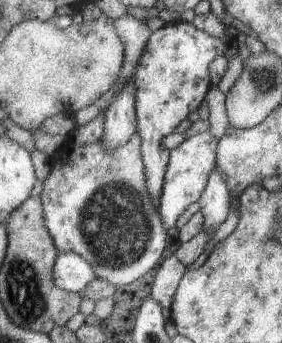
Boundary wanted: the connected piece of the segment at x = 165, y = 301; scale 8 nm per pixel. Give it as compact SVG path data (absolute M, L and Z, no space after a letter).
M173 254L161 263L155 275L149 294L152 299L155 299L163 307L164 315L167 319L171 320L174 296L177 294L181 281L188 269Z

